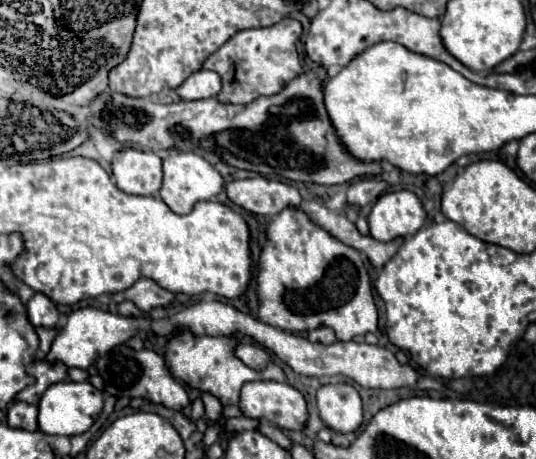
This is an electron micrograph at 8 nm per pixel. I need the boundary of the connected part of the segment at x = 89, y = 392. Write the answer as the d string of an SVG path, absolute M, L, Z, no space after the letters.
M62 381L62 383L50 385L38 403L38 407L40 407L38 427L46 435L68 435L68 437L80 435L92 427L94 417L100 413L102 405L104 405L102 393L96 387L92 387L92 383L88 383L88 381L84 381L84 383Z

